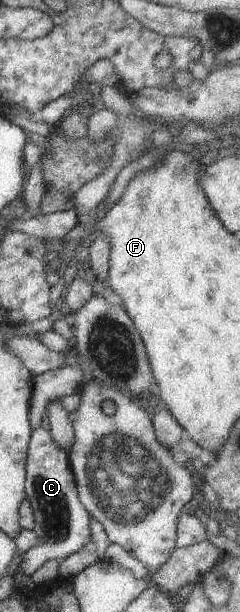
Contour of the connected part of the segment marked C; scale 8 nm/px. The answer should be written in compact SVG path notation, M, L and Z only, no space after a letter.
M44 425L31 431L26 459L25 479L26 502L32 505L39 545L29 549L24 555L18 573L31 577L47 561L63 561L69 555L81 551L89 541L91 517L81 501L75 485L68 453L57 447L52 435Z

